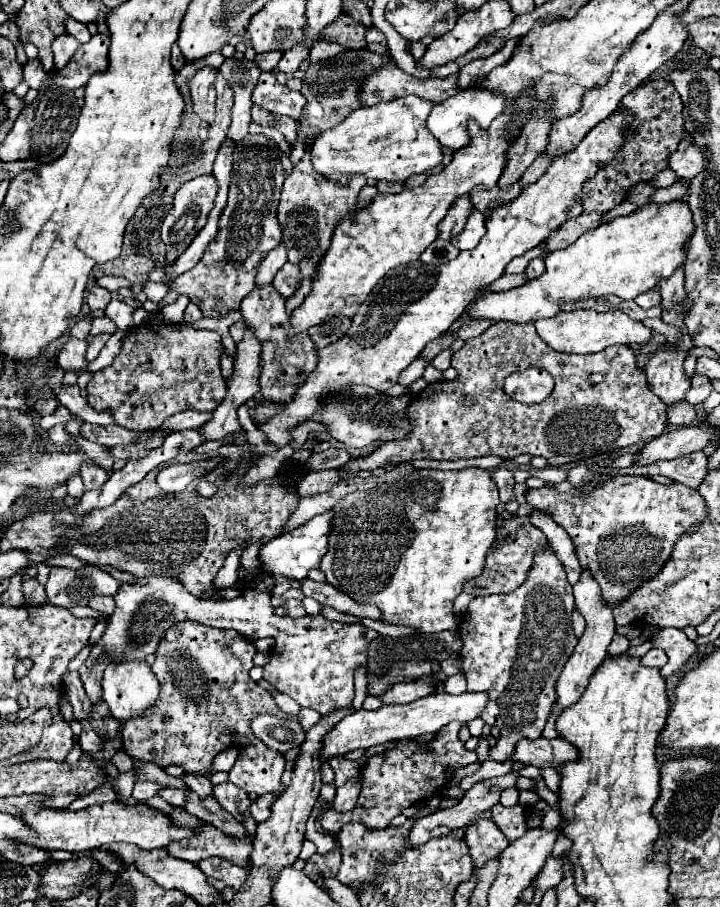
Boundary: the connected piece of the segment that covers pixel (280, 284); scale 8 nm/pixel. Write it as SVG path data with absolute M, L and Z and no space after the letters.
M285 263L279 273L273 279L273 285L279 293L283 293L283 297L291 297L299 287L301 287L301 277L299 277L299 267L293 263Z

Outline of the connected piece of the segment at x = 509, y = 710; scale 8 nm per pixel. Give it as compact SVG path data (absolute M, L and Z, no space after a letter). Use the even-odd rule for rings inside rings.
M551 547L543 549L537 555L537 561L533 569L529 571L525 585L521 585L519 589L507 595L475 597L469 603L469 609L463 615L463 623L459 629L461 641L463 641L463 651L461 651L463 675L467 677L469 691L489 693L489 703L487 703L487 709L481 713L481 719L487 725L493 725L499 729L499 739L495 747L489 749L489 757L493 761L505 763L513 755L513 749L521 739L533 741L541 737L543 727L549 719L549 705L553 705L557 677L577 645L577 637L571 627L573 607L575 607L573 589L567 581L563 565L559 563Z

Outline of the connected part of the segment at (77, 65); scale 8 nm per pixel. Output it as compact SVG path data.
M97 33L91 37L89 43L79 45L77 53L73 55L73 61L63 71L57 71L49 85L59 85L67 89L77 89L81 85L87 85L91 75L103 73L109 65L107 57L109 49L109 35L107 33Z

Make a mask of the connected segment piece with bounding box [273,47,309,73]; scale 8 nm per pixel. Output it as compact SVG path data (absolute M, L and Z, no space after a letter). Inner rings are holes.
M301 47L289 49L289 51L283 53L283 57L281 57L281 61L277 63L277 67L273 69L273 73L277 73L277 71L283 71L283 73L295 73L295 71L299 69L301 61L307 59L307 57L309 57L309 49L301 49Z

